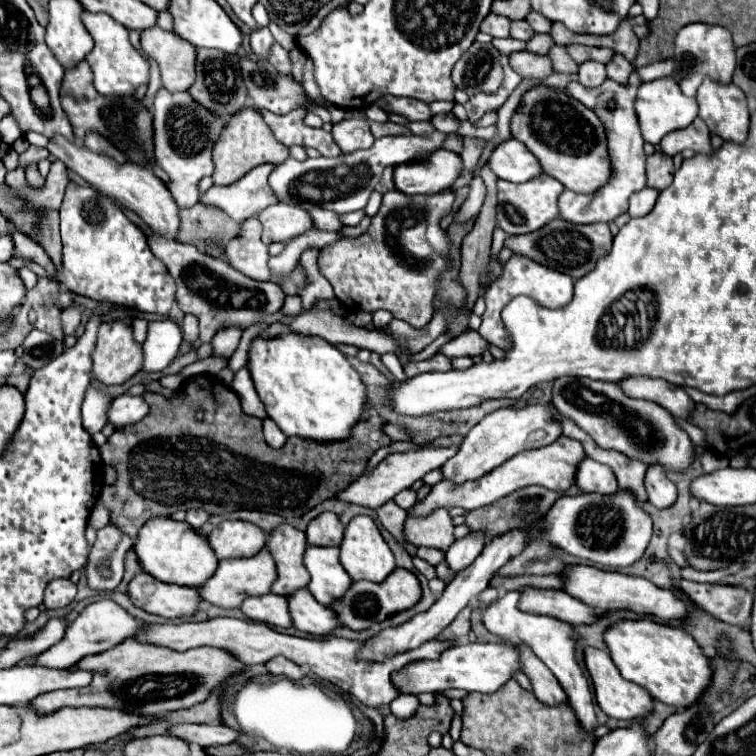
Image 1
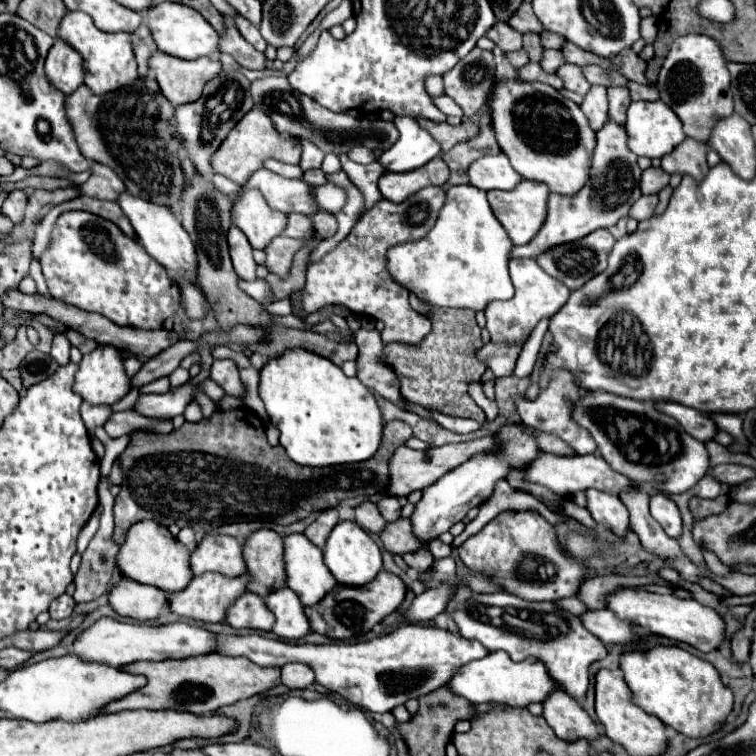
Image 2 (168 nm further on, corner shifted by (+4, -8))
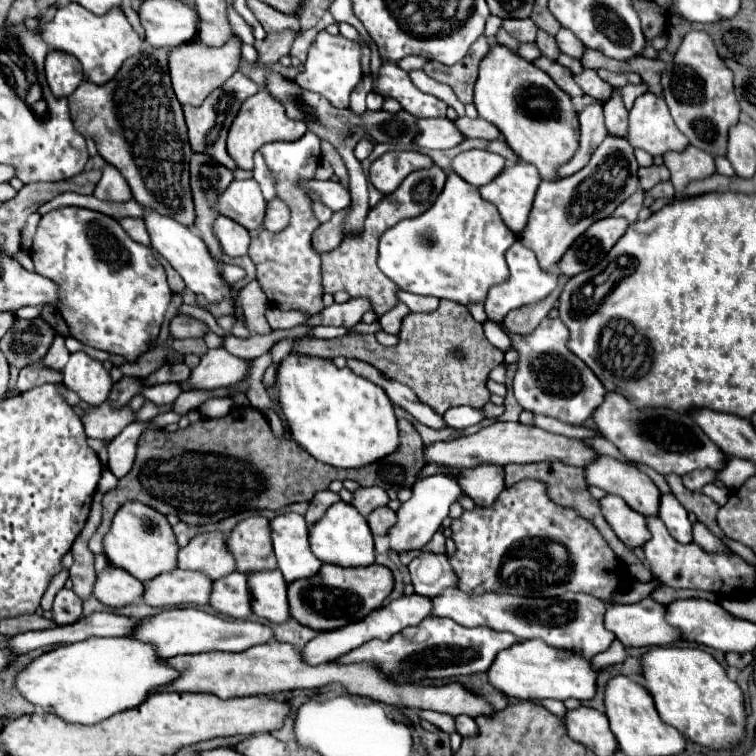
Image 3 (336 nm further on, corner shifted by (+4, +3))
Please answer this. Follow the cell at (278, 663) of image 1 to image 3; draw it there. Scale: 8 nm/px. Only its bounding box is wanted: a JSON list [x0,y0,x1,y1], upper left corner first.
[301,594,433,664]

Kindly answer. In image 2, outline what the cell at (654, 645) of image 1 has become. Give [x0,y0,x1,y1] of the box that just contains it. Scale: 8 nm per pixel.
[621,647,733,739]

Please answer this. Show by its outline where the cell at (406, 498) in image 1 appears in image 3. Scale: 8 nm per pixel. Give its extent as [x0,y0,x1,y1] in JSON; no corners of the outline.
[353,488,389,516]

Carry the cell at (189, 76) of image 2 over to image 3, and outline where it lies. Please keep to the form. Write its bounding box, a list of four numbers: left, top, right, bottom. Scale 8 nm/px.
[169,40,241,106]

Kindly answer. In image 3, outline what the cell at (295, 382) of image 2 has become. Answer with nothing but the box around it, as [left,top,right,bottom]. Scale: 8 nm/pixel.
[277,354,399,468]

